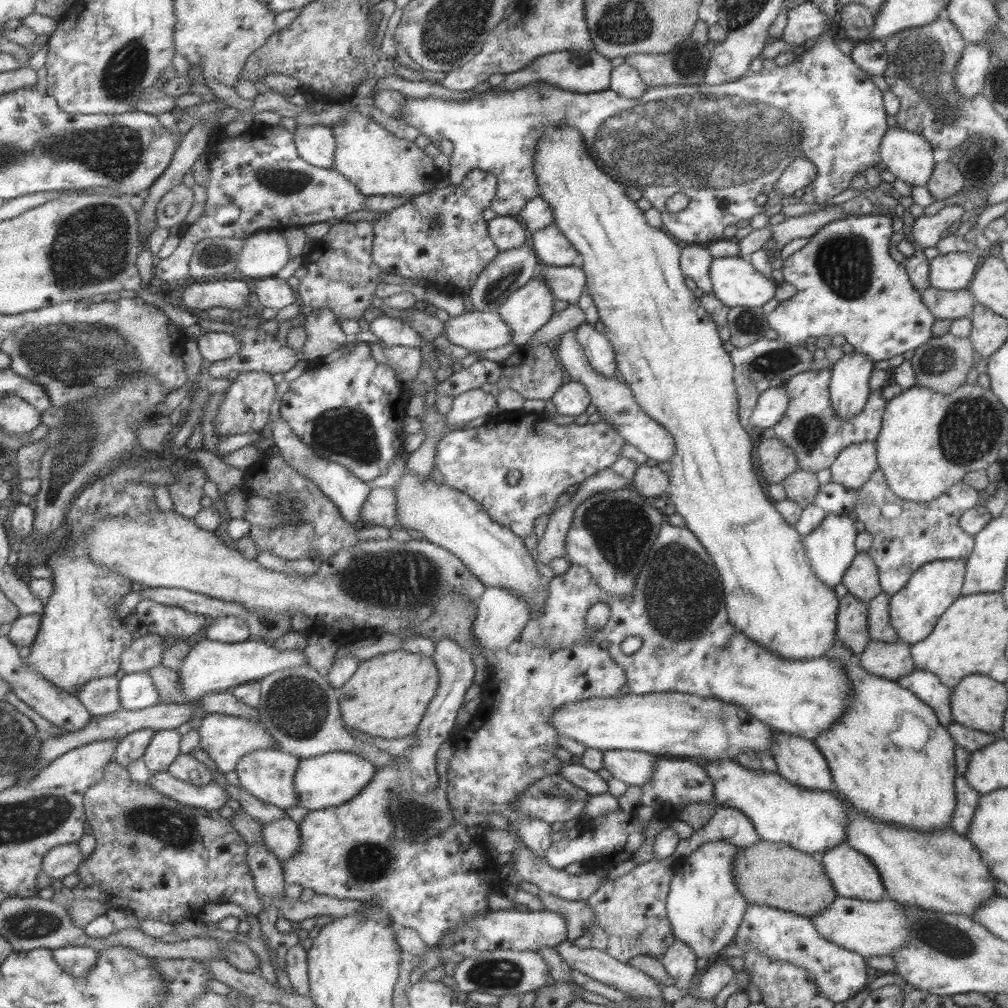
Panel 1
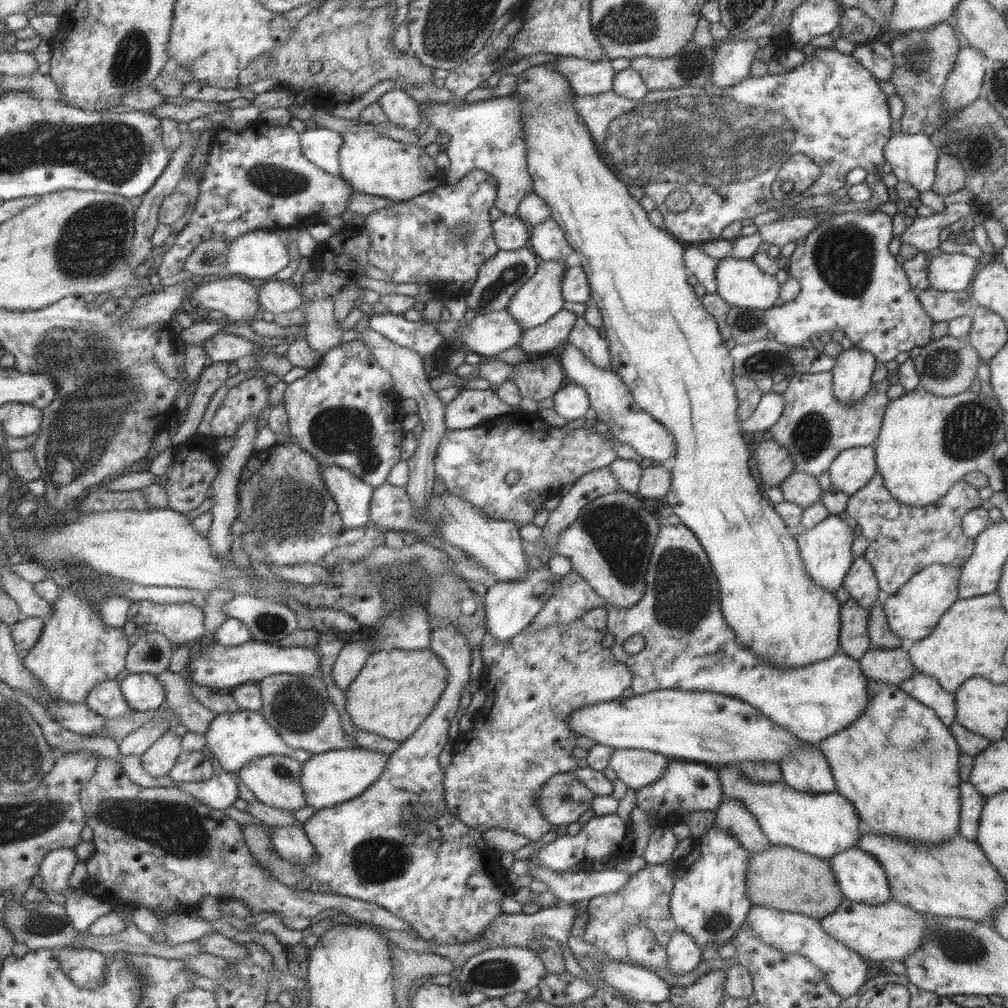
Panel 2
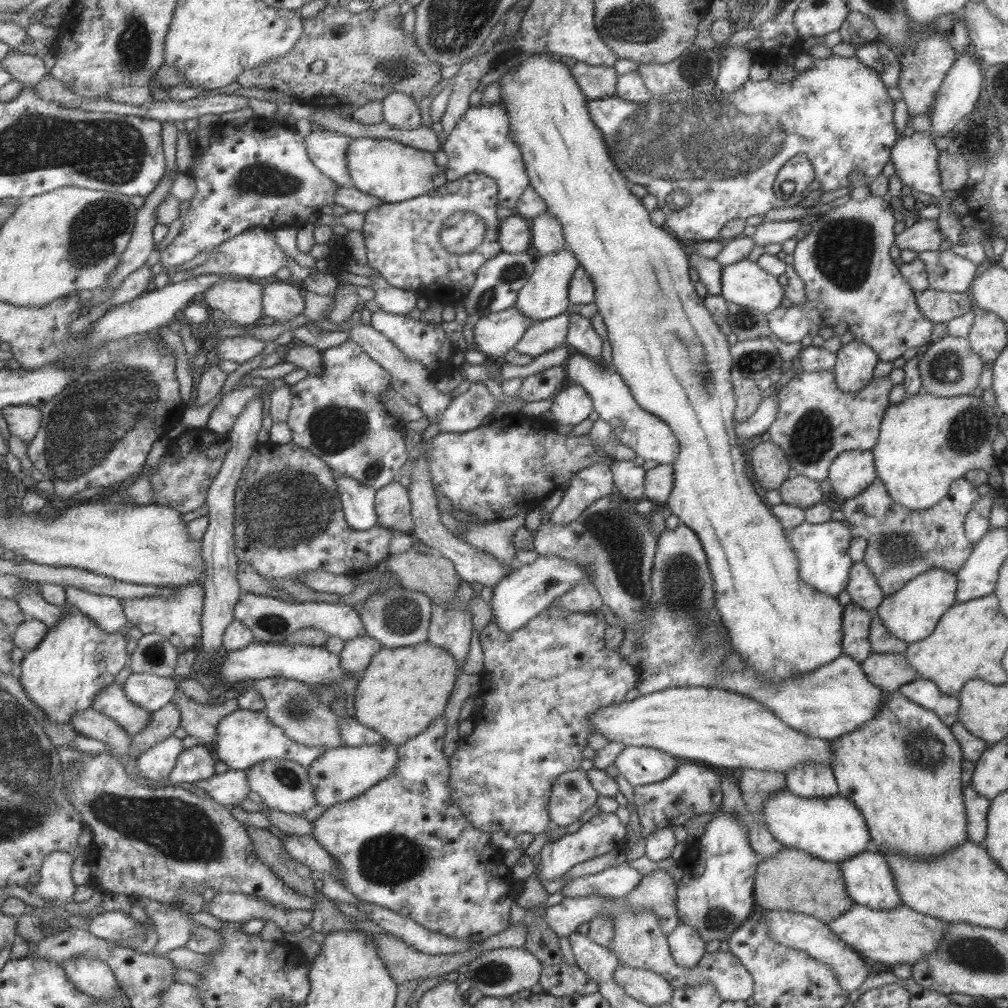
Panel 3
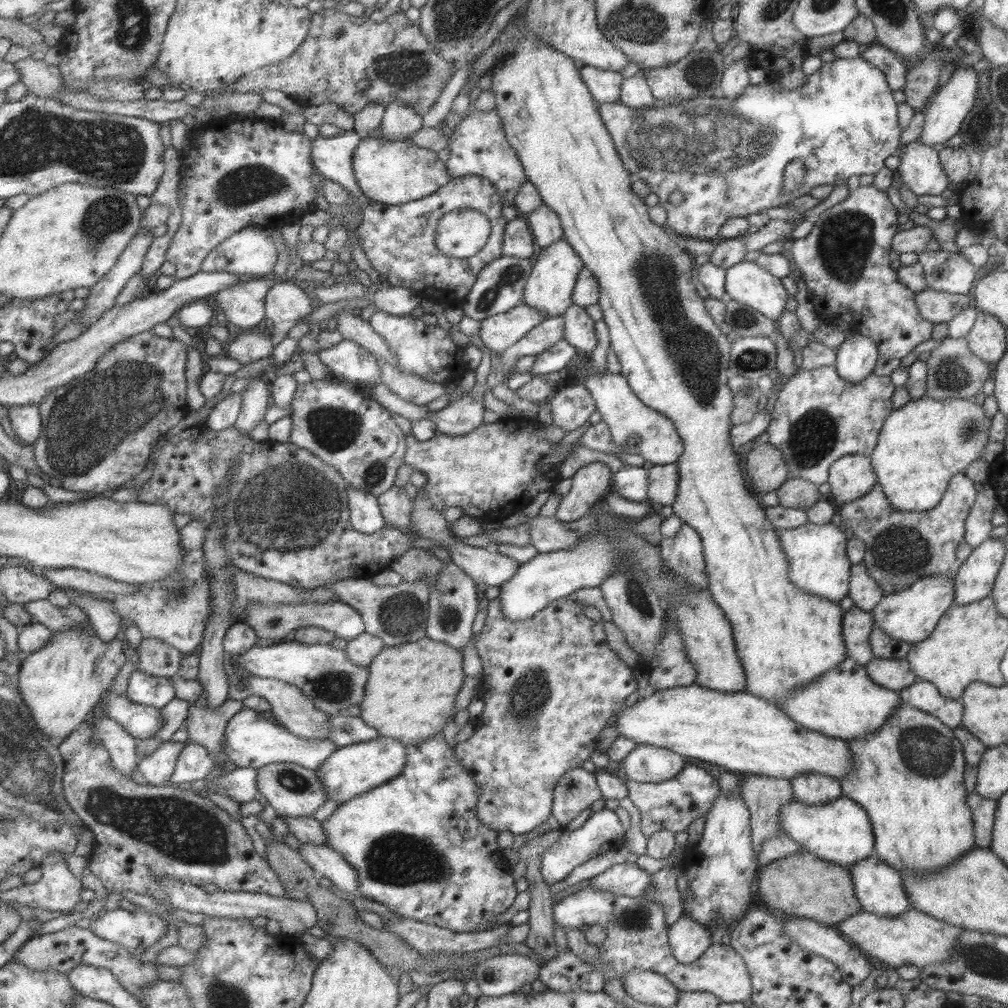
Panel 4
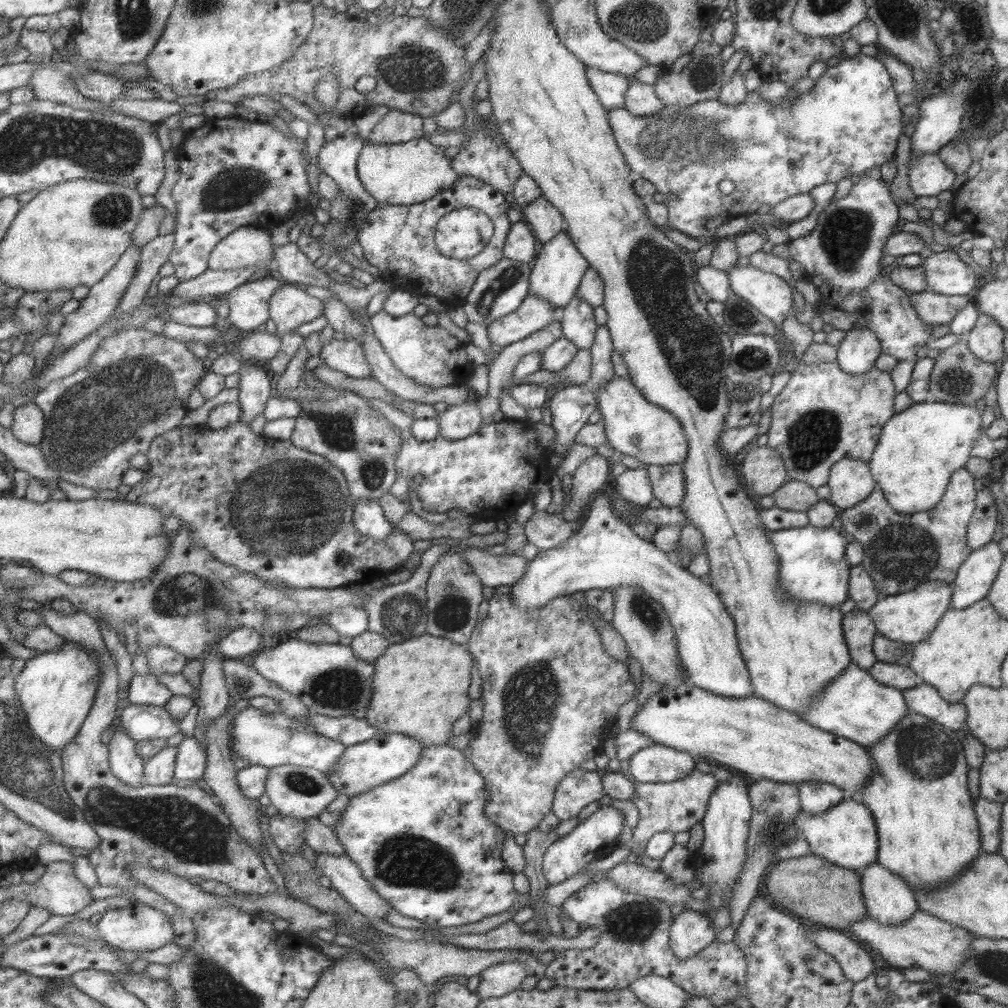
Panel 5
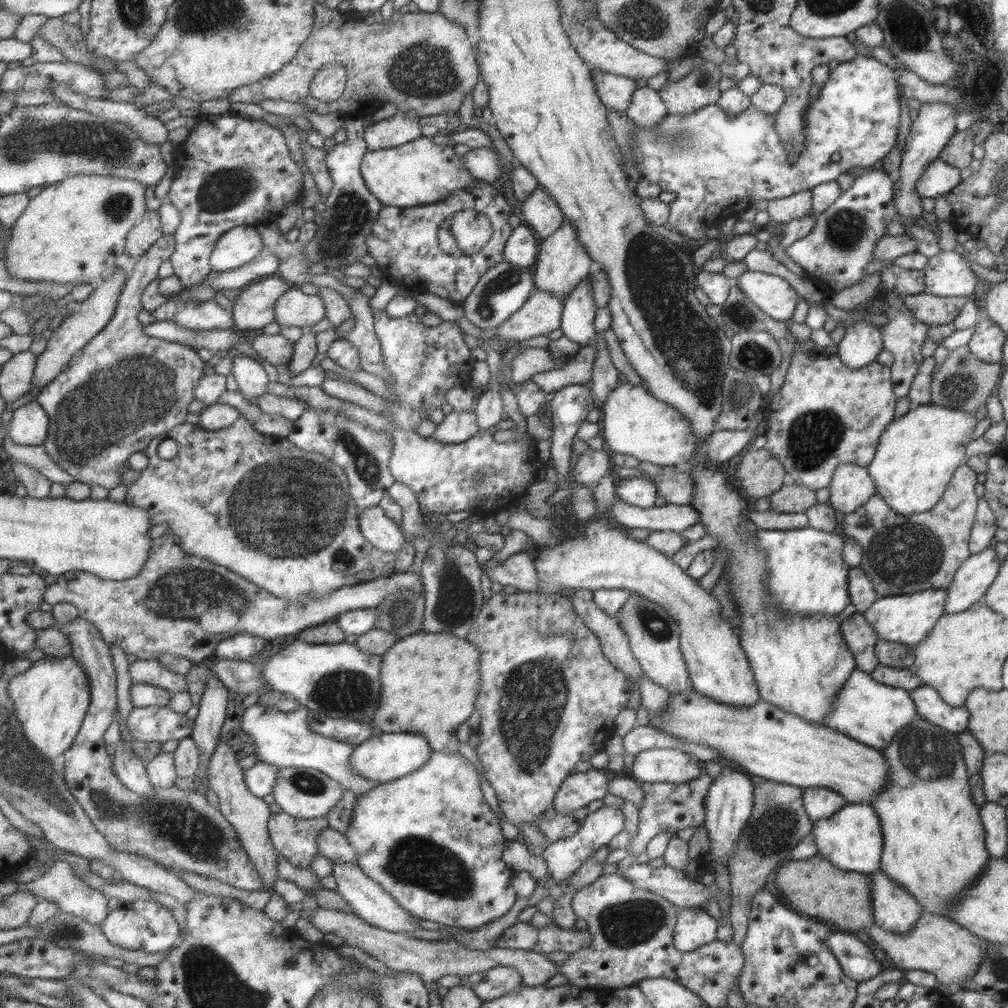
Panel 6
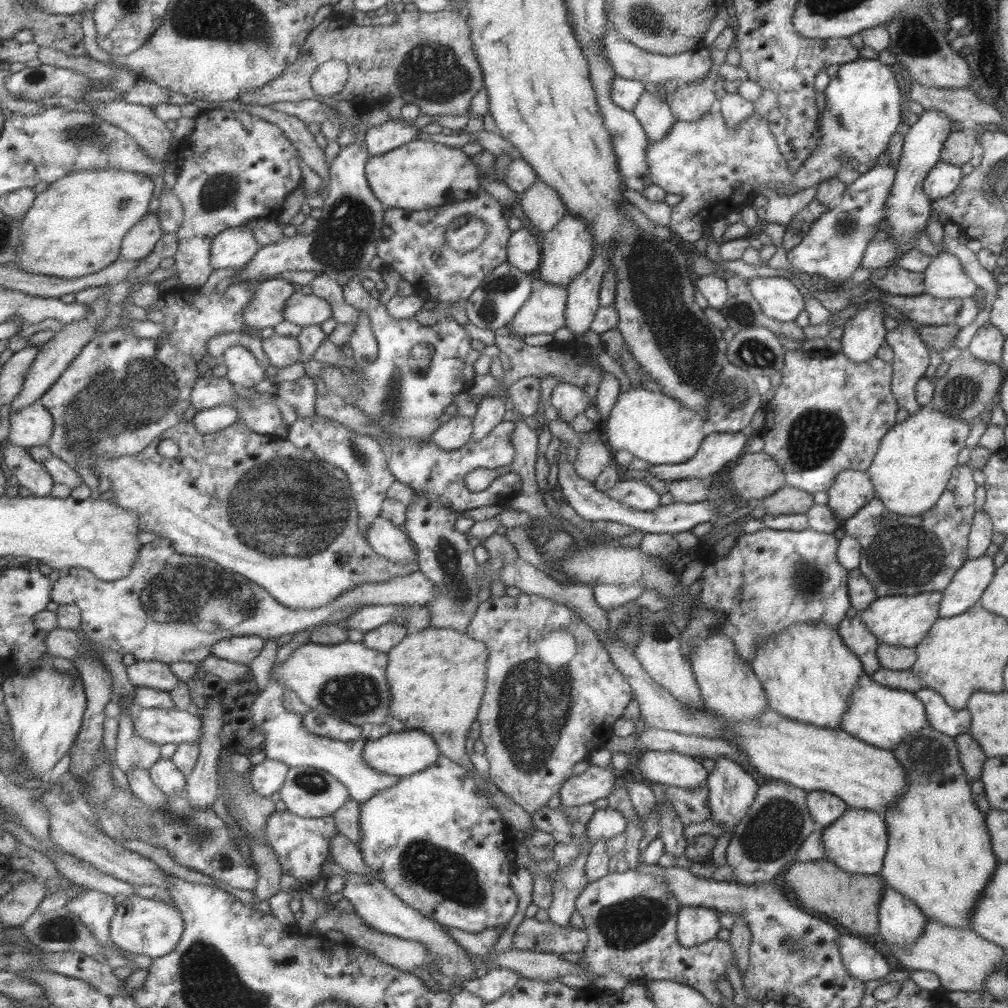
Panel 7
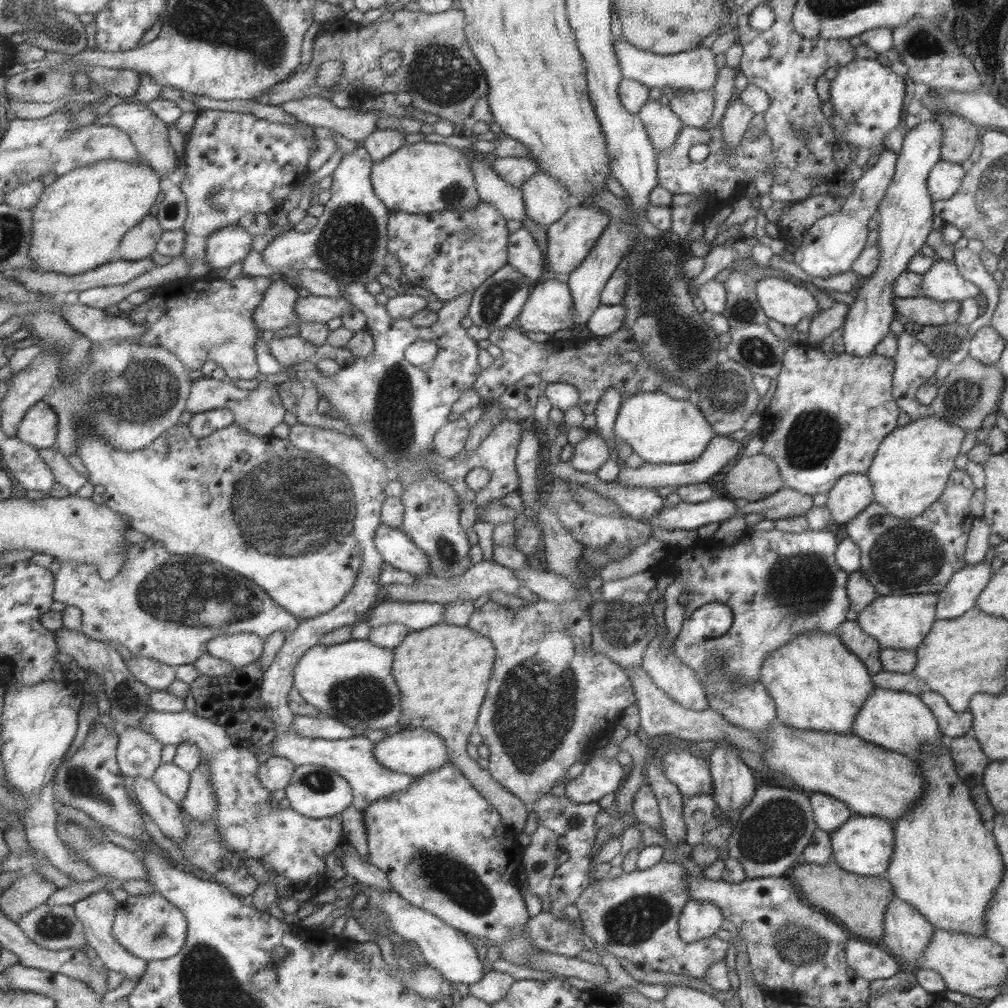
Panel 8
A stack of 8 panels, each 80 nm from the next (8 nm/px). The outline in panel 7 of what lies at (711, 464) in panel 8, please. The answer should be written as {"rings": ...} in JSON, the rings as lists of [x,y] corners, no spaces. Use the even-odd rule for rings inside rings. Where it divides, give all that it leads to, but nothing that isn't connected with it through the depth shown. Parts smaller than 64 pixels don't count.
{"rings":[[[713,431],[705,435],[697,452],[679,464],[650,465],[649,476],[665,482],[679,479],[702,479],[719,472],[729,460],[743,454],[745,439],[740,432],[722,433]]]}

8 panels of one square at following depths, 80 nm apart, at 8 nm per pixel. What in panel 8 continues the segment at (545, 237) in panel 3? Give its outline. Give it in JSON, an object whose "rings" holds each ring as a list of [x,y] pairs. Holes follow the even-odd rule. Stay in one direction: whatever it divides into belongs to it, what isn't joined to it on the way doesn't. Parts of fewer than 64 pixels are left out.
{"rings":[[[538,170],[519,187],[526,216],[533,222],[549,226],[573,206],[571,195],[563,185]]]}

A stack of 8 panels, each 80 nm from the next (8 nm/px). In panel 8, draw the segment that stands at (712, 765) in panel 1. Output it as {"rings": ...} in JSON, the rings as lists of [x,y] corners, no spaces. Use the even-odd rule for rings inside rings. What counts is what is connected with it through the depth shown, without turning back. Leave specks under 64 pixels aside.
{"rings":[[[853,813],[828,835],[832,860],[839,868],[859,876],[883,876],[893,846],[893,827],[889,820]]]}

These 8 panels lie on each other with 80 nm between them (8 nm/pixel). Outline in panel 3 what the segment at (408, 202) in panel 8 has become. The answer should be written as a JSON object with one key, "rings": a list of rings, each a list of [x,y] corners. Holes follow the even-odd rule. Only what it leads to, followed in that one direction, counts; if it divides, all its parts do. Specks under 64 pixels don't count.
{"rings":[[[352,138],[345,156],[349,179],[361,193],[375,196],[383,203],[396,203],[421,196],[442,186],[445,182],[444,167],[435,165],[433,153],[419,150],[386,138]]]}

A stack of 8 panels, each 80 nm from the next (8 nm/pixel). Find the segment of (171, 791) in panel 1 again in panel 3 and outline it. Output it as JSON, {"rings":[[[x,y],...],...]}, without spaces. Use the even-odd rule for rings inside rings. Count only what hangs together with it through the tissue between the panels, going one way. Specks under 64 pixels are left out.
{"rings":[[[233,769],[213,775],[211,779],[200,780],[193,786],[195,793],[211,796],[217,803],[229,808],[249,798],[251,790],[248,771]]]}

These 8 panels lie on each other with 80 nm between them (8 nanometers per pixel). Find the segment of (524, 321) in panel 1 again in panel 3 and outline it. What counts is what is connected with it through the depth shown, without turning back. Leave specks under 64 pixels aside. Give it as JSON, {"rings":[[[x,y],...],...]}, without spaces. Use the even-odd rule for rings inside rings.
{"rings":[[[568,247],[545,256],[535,255],[533,272],[517,291],[513,307],[527,319],[533,320],[533,323],[553,318],[552,316],[567,311],[568,306],[571,305],[567,298],[568,282],[578,266],[578,261]]]}

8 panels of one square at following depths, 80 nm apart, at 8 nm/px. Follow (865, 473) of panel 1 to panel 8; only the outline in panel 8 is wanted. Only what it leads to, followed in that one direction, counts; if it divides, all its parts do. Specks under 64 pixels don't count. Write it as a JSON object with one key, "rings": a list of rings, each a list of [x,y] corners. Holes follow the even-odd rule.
{"rings":[[[847,473],[840,476],[828,490],[824,504],[833,524],[847,524],[862,508],[873,501],[871,483],[865,474]]]}

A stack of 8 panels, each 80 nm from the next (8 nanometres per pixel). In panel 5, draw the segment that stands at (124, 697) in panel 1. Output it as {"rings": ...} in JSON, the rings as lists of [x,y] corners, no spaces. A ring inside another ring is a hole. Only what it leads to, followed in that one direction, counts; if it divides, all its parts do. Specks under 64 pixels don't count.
{"rings":[[[135,676],[130,682],[128,700],[138,705],[165,707],[173,691],[157,676]]]}

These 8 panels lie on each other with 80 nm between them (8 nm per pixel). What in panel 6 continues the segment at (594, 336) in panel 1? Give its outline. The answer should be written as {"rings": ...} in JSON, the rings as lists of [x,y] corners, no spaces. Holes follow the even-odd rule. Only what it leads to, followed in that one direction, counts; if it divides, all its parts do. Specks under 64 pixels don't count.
{"rings":[[[588,278],[579,281],[578,286],[570,290],[562,302],[560,330],[562,336],[576,342],[579,347],[595,336],[594,316],[596,306],[590,296]]]}

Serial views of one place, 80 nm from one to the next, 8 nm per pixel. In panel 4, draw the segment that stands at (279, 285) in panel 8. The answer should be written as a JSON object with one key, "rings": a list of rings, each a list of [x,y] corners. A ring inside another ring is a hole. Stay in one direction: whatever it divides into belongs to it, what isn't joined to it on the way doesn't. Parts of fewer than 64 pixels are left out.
{"rings":[[[246,278],[232,287],[216,292],[209,300],[216,309],[224,312],[224,319],[240,330],[253,328],[265,321],[266,302],[269,290],[279,282],[279,278]]]}

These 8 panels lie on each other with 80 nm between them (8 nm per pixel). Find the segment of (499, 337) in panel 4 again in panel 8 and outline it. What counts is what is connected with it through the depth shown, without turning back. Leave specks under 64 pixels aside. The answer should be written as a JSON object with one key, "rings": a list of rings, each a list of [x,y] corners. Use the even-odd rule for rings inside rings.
{"rings":[[[543,278],[533,284],[513,327],[523,334],[534,332],[550,335],[563,328],[571,329],[572,304],[566,281]]]}

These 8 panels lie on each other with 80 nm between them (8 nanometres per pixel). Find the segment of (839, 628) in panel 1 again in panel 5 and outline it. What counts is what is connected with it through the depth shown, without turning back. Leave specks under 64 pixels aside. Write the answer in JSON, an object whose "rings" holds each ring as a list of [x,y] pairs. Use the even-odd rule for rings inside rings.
{"rings":[[[853,607],[842,615],[842,629],[852,663],[865,671],[869,670],[877,662],[872,652],[876,628],[870,616],[866,611]]]}

